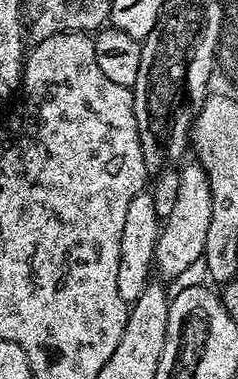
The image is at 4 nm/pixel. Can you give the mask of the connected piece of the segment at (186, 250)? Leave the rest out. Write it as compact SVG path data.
M191 161L184 169L179 170L179 175L176 203L169 217L163 220L153 261L157 274L160 273L168 281L183 273L194 261L203 258L208 225L211 221L211 187L203 166Z

